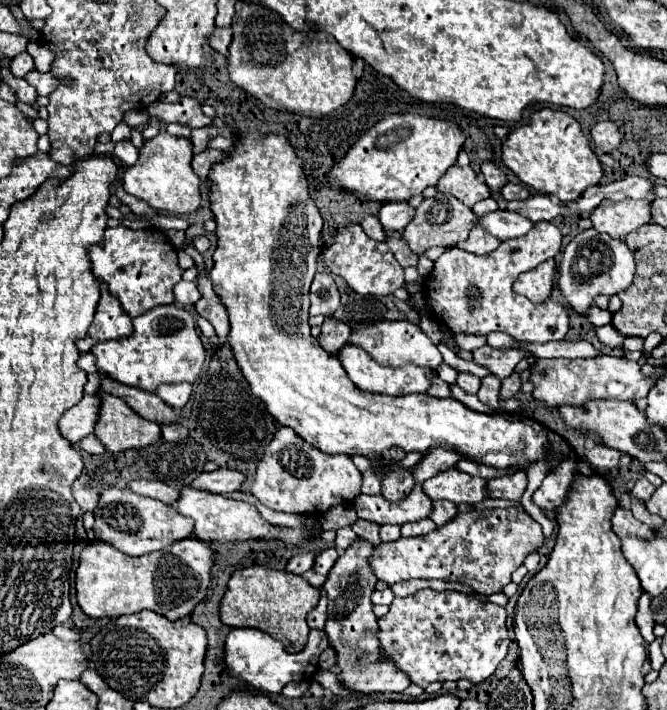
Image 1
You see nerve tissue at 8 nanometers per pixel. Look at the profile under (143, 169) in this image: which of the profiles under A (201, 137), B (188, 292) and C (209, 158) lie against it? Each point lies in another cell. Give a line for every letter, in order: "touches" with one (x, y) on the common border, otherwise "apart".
A: touches (191, 145)
B: apart
C: touches (193, 170)

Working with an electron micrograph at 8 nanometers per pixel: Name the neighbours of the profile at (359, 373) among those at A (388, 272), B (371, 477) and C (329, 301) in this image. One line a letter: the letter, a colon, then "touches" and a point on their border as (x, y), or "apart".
A: apart
B: apart
C: apart

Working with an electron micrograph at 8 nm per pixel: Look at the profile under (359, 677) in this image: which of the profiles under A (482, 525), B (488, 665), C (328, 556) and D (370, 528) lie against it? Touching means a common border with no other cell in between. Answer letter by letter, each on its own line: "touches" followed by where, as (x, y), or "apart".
A: touches (371, 566)
B: touches (387, 658)
C: touches (333, 564)
D: touches (366, 541)

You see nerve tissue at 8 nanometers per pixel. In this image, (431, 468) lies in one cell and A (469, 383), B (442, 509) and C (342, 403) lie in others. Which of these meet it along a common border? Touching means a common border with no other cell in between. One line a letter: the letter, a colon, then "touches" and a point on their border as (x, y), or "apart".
A: apart
B: apart
C: touches (446, 448)

